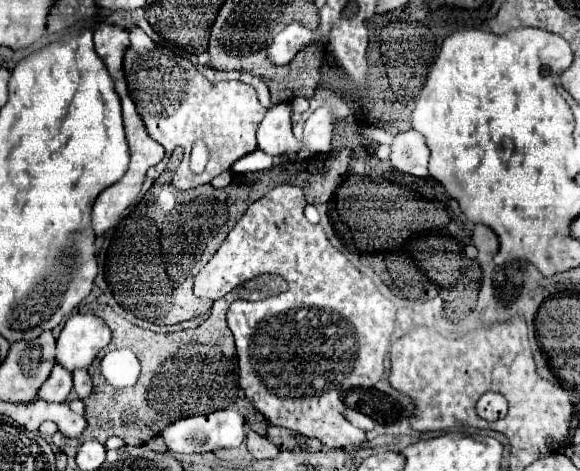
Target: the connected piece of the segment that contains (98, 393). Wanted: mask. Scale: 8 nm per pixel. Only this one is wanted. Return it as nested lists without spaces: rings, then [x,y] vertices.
[[[232,293],[224,295],[214,301],[210,317],[204,323],[176,333],[140,329],[108,307],[104,321],[112,331],[112,347],[132,347],[142,363],[142,373],[138,383],[126,389],[116,389],[100,375],[94,375],[92,397],[84,399],[88,427],[78,437],[78,443],[88,439],[106,443],[108,437],[116,435],[128,445],[142,445],[146,439],[162,433],[176,417],[204,415],[232,405],[238,399],[238,363],[234,337],[226,325],[226,311],[234,299]]]

